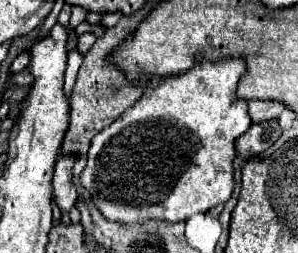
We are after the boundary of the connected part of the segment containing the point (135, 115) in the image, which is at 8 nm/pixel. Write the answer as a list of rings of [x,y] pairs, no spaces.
[[[198,55],[196,65],[190,71],[164,77],[156,87],[146,87],[134,107],[122,113],[110,127],[102,129],[92,139],[88,165],[80,177],[82,187],[102,215],[110,221],[122,223],[146,219],[178,223],[186,221],[194,213],[206,213],[218,203],[226,203],[234,191],[236,139],[252,125],[248,103],[236,93],[238,81],[244,73],[246,63],[242,57],[226,57],[210,63]]]

